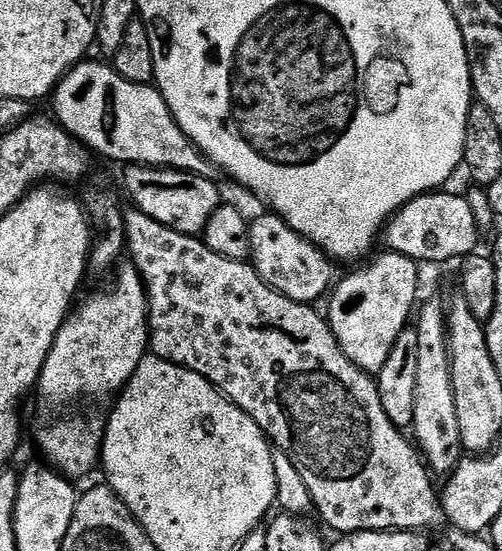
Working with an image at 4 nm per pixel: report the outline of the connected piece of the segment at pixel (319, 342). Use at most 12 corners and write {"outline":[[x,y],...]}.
{"outline":[[131,209],[150,354],[211,382],[336,533],[441,519],[314,306]]}

